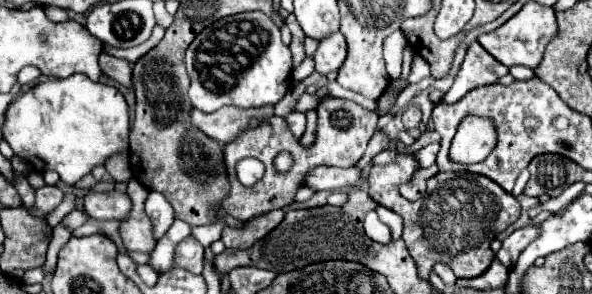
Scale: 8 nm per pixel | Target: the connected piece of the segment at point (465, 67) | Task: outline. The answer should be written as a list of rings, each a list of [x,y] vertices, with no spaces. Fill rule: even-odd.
[[[473,41],[459,67],[455,83],[443,101],[453,105],[471,89],[497,83],[497,79],[507,73],[509,73],[509,69],[505,65],[501,65],[497,59],[493,59],[489,53],[485,53],[485,49],[477,41]]]

